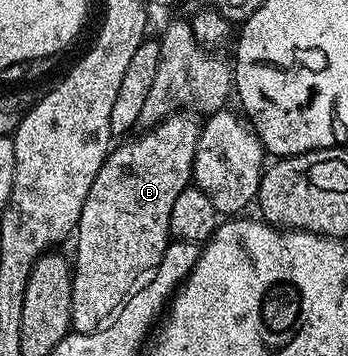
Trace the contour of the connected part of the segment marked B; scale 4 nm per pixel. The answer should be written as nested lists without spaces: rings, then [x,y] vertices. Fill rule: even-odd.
[[[178,113],[168,115],[162,123],[142,130],[142,135],[134,134],[112,148],[108,157],[103,161],[91,189],[87,193],[87,201],[83,201],[83,213],[77,222],[75,240],[77,239],[77,256],[72,256],[71,266],[73,269],[73,284],[71,285],[71,321],[73,331],[96,331],[112,316],[113,312],[146,282],[148,276],[152,275],[153,270],[159,265],[159,261],[165,256],[165,250],[169,247],[171,236],[169,233],[169,222],[171,221],[171,209],[175,206],[175,197],[183,193],[185,187],[190,186],[193,178],[193,162],[195,161],[195,145],[201,132],[198,120],[193,120],[194,116],[189,113]]]

